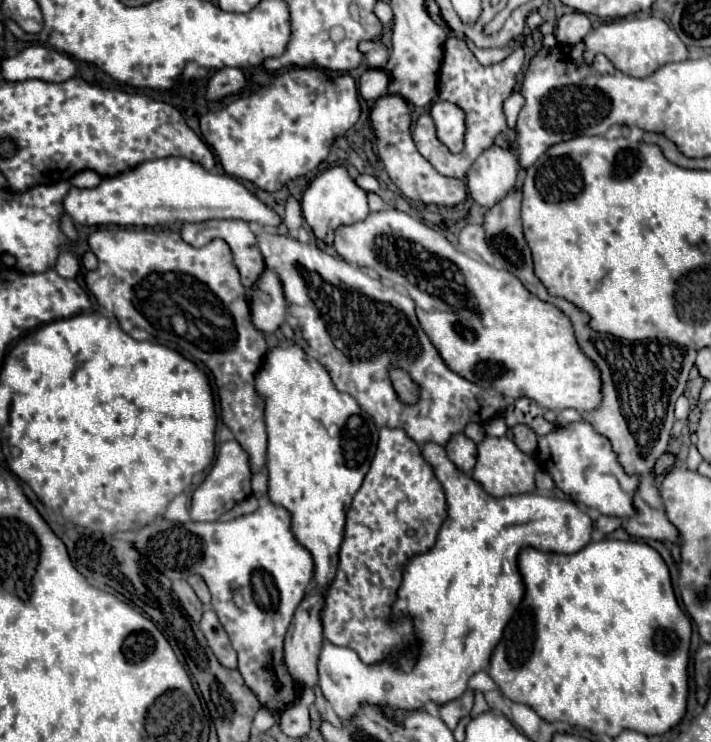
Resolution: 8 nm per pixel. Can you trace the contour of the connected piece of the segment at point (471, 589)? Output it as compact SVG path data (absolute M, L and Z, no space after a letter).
M426 442L424 446L420 446L420 450L446 492L448 518L444 520L438 532L438 540L434 548L428 550L426 554L414 556L406 564L404 580L398 590L398 600L394 604L394 616L406 614L414 620L416 634L422 642L422 654L418 658L418 664L410 672L404 672L400 668L394 668L388 660L368 666L360 662L354 650L332 646L332 642L324 640L322 652L318 658L318 674L320 674L318 684L326 700L342 720L352 718L362 704L388 704L404 710L416 710L430 700L436 704L444 704L448 700L460 698L460 694L468 688L470 676L476 674L478 670L488 668L492 650L500 642L504 626L508 624L508 620L512 618L516 606L524 596L524 584L516 566L518 552L530 546L546 552L574 554L592 540L594 522L572 500L540 496L536 492L494 498L486 494L470 478L470 474L464 474L458 470L448 460L446 450L442 446L434 442Z

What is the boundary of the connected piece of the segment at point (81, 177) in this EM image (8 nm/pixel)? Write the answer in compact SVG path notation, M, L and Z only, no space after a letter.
M82 170L74 178L70 178L70 184L76 188L94 188L100 184L100 176L94 170Z

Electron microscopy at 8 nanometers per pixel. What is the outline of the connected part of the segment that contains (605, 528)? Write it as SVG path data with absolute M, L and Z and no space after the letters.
M606 516L606 518L598 518L598 520L596 520L596 530L602 530L602 532L606 532L606 534L618 530L620 526L622 526L622 520L616 518L616 516Z

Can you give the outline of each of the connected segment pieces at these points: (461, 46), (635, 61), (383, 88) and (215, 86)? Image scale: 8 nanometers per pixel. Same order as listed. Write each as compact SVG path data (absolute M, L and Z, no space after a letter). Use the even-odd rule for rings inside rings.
M450 36L444 42L444 60L440 64L440 78L438 78L438 98L454 102L466 112L466 124L468 124L466 148L464 148L464 152L460 152L456 156L450 154L450 150L442 142L438 142L434 124L432 124L428 114L420 114L420 118L412 124L412 138L414 138L414 144L416 144L418 152L424 158L434 154L430 158L430 164L440 174L464 180L466 172L474 164L474 160L484 150L494 146L494 138L500 132L506 132L508 126L506 126L506 116L504 116L502 104L514 92L516 82L518 82L518 72L522 72L522 68L524 68L524 50L522 50L522 46L516 46L514 52L504 62L498 62L498 64L492 64L492 66L482 66L476 60L476 56L470 52L470 48L466 46L466 42L462 38ZM434 158L440 158L440 160L434 160Z
M632 18L632 20L616 20L606 22L594 28L590 34L584 36L584 62L592 64L596 54L604 54L620 72L636 78L646 78L660 66L668 62L680 62L688 58L686 46L676 38L676 32L660 18Z
M366 70L360 76L360 94L364 100L378 100L382 96L388 94L388 84L390 84L390 76L386 70Z
M222 68L208 82L208 98L220 100L248 86L248 76L240 68Z

